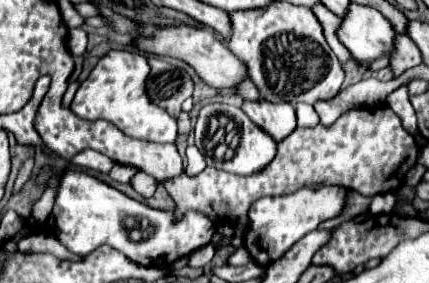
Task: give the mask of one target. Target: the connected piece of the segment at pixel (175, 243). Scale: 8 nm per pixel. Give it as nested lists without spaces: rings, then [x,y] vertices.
[[[66,170],[64,178],[60,178],[60,184],[58,184],[58,196],[56,196],[56,204],[52,208],[50,228],[54,230],[56,238],[70,252],[74,252],[78,256],[86,256],[94,248],[108,244],[108,246],[114,246],[116,250],[124,252],[126,258],[130,258],[132,262],[136,262],[140,266],[166,266],[168,258],[170,258],[170,264],[172,264],[176,260],[192,254],[194,250],[210,244],[212,234],[216,230],[216,224],[204,212],[198,212],[198,210],[188,210],[182,218],[176,218],[174,210],[150,208],[150,206],[146,206],[138,200],[128,198],[120,190],[96,180],[94,176],[88,176],[88,174],[78,172],[78,170]]]

